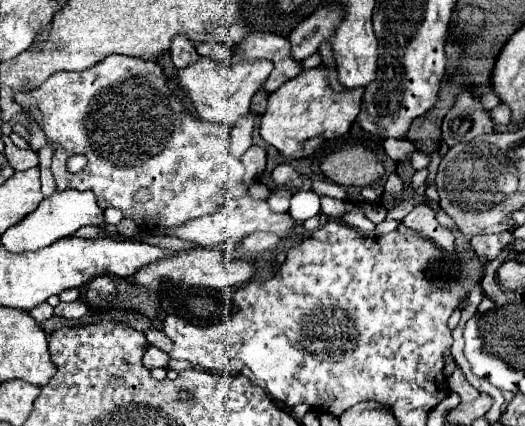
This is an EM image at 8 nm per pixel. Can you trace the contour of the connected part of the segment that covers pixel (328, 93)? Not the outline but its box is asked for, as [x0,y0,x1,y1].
[260,68,364,158]

